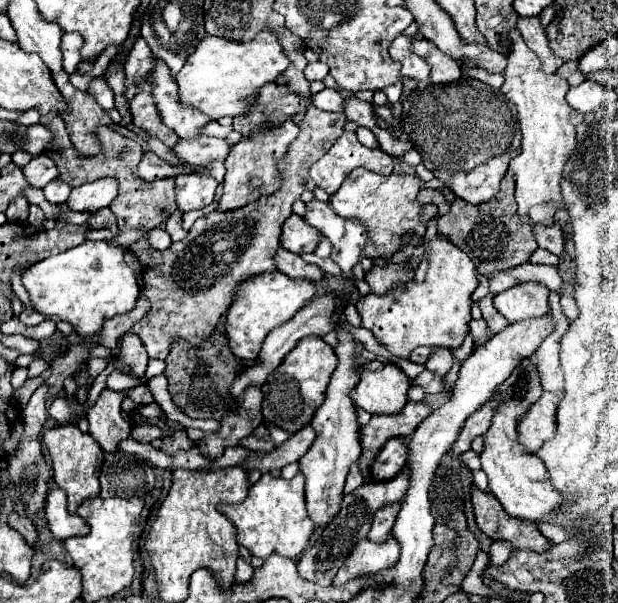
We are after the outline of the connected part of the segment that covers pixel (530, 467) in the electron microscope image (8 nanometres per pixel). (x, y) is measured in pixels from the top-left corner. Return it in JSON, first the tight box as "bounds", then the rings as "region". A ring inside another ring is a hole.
{"bounds":[480,357,564,523],"region":[[[530,357],[524,359],[524,363],[514,367],[512,375],[502,385],[498,385],[496,391],[506,391],[506,403],[502,403],[498,411],[494,411],[494,419],[488,431],[482,435],[484,437],[484,451],[480,453],[482,471],[488,475],[488,487],[492,495],[502,503],[506,513],[510,513],[512,517],[540,523],[542,519],[546,519],[546,515],[550,515],[564,503],[564,497],[562,493],[558,493],[558,489],[552,487],[546,465],[516,441],[518,419],[522,419],[522,415],[530,409],[530,403],[536,403],[544,391],[540,385],[540,371],[536,363]]]}

